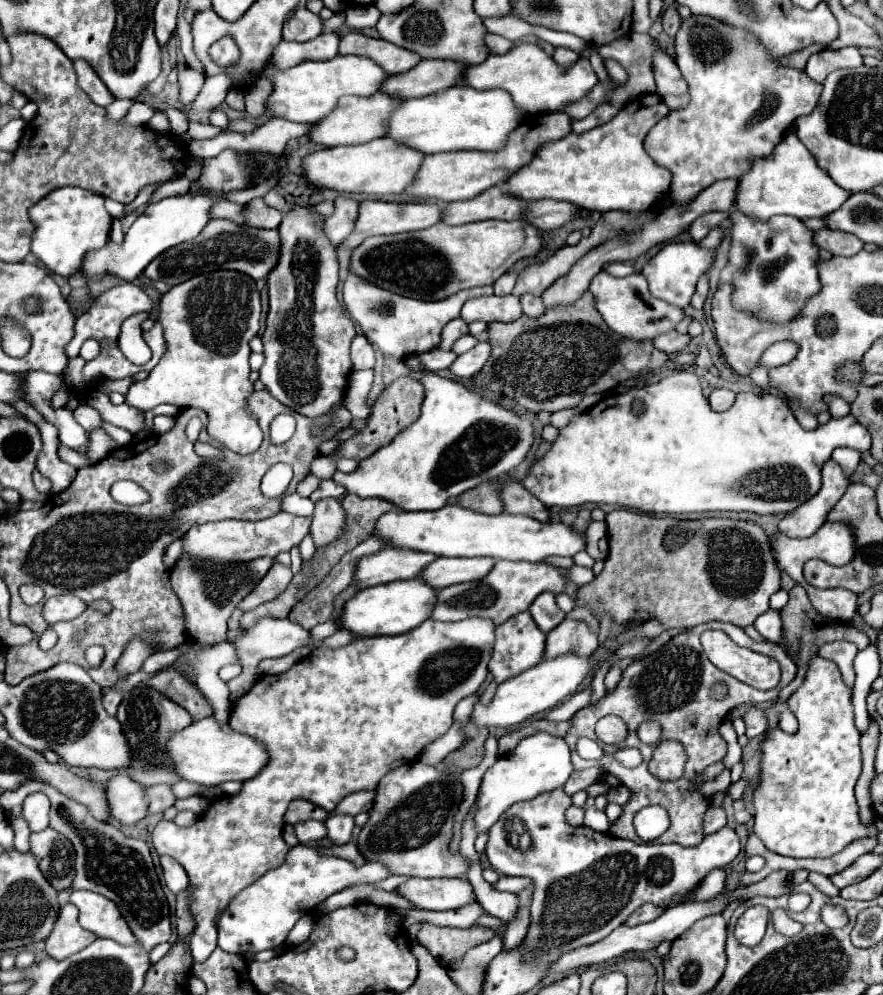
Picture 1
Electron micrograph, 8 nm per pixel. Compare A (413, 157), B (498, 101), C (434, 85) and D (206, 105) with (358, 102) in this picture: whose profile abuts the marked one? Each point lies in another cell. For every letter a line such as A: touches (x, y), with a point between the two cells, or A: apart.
A: touches (352, 144)
B: touches (388, 117)
C: touches (390, 95)
D: apart

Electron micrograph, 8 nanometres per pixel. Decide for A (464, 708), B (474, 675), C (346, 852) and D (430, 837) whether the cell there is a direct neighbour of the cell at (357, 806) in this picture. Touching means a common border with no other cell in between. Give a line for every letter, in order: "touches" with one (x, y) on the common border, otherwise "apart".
A: apart
B: touches (348, 795)
C: apart
D: touches (372, 802)

